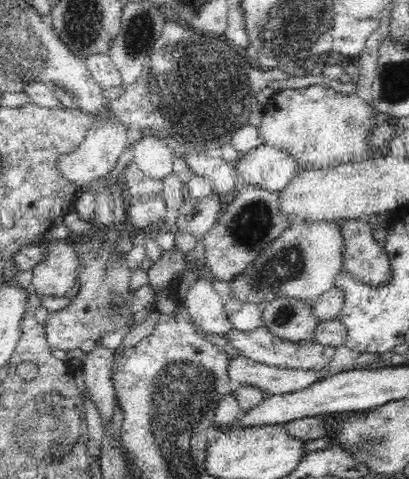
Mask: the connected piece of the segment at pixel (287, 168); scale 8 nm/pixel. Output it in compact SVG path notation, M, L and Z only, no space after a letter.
M262 144L242 154L236 163L240 172L240 185L258 186L280 192L301 170L296 159L286 151Z

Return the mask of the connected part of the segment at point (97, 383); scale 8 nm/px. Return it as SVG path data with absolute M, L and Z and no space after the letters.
M100 339L96 348L87 353L88 356L83 360L80 369L83 372L89 397L101 414L105 432L116 402L114 383L112 383L112 362L114 362L115 351L102 348L99 342Z

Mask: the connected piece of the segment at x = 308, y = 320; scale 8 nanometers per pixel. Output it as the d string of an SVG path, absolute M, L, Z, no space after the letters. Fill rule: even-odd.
M278 296L263 304L263 325L277 338L290 342L310 341L315 338L318 317L312 311L312 301Z

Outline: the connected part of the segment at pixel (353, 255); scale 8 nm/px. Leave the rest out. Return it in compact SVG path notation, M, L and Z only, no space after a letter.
M358 219L342 220L345 238L343 271L347 271L366 286L382 287L390 283L390 257L373 238L368 222Z

